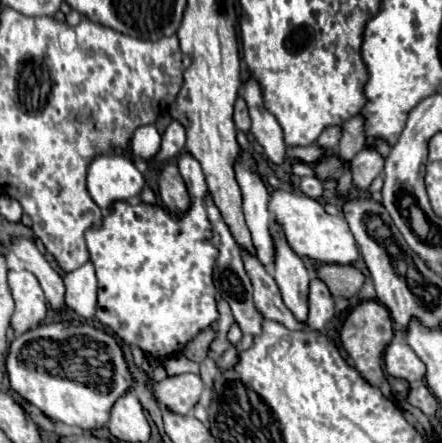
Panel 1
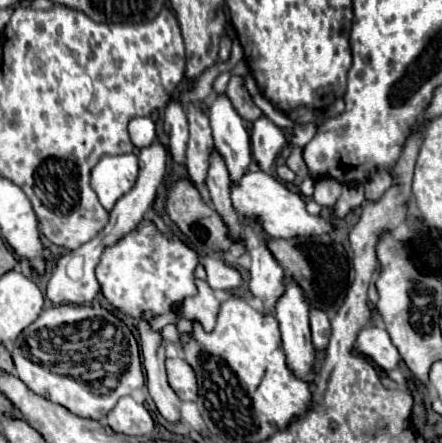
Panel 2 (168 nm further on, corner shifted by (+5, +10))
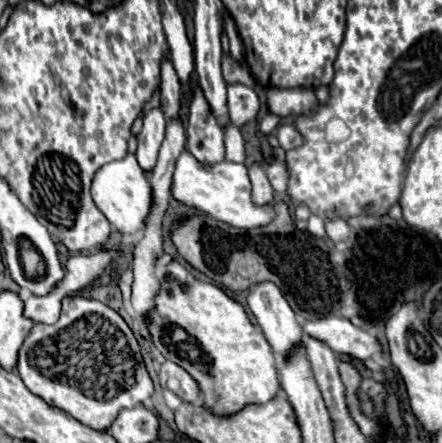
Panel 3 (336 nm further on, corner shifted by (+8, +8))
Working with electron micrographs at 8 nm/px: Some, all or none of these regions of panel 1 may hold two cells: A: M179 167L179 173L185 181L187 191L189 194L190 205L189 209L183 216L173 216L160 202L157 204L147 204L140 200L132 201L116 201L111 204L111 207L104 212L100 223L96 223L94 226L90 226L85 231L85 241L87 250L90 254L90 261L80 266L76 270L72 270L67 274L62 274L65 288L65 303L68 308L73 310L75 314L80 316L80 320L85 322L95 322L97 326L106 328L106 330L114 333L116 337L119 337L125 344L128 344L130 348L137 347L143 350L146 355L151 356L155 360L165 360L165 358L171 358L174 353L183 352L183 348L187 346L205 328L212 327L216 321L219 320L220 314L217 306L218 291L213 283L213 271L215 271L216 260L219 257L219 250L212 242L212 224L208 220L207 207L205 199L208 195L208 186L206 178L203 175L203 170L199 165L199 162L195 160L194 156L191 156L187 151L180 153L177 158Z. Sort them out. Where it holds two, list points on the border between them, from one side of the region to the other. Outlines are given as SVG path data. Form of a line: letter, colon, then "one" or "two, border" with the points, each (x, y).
A: two, border (90, 261), (97, 281), (93, 321)

